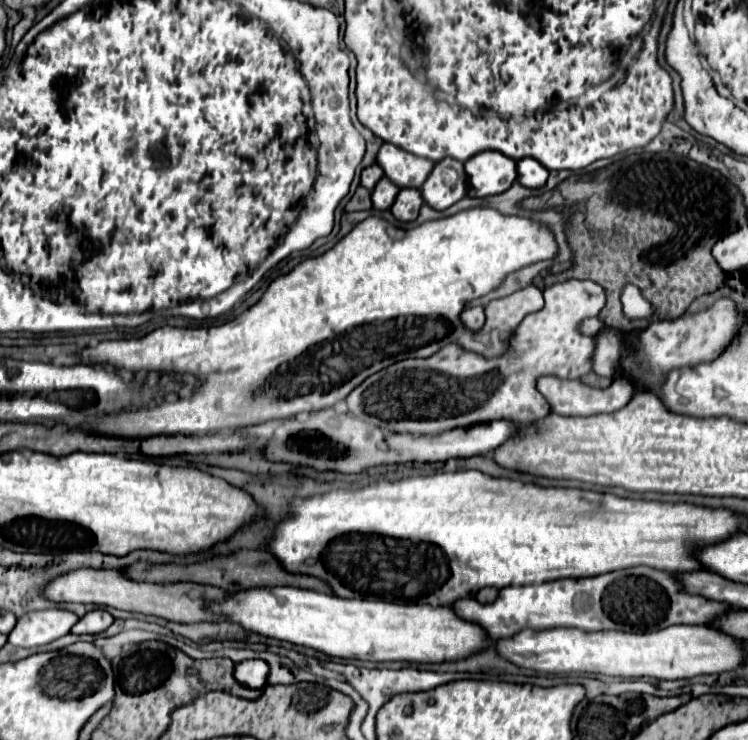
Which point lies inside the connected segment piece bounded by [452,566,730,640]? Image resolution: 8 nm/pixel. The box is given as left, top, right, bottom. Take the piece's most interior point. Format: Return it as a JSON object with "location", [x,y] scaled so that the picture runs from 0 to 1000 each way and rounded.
{"location":[857,809]}

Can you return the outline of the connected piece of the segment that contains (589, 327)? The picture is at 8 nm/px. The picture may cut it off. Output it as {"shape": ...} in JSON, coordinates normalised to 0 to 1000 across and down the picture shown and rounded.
{"shape":[[[798,428],[797,430],[787,430],[787,431],[783,431],[777,442],[775,442],[775,447],[779,450],[779,451],[783,451],[783,453],[791,453],[791,454],[795,454],[798,453],[803,446],[806,446],[809,443],[807,441],[807,436],[799,431]]]}

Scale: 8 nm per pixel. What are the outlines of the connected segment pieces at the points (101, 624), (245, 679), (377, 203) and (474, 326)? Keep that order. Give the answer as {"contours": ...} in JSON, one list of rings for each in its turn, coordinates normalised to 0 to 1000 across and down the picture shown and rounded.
{"contours":[[[[123,824],[118,827],[112,835],[107,835],[99,849],[96,857],[134,857],[139,854],[147,843],[152,841],[150,830],[144,830],[142,824]]],[[[326,892],[316,897],[313,905],[313,916],[332,930],[350,930],[356,927],[356,916],[358,916],[358,897],[353,892]]],[[[513,238],[513,241],[500,251],[500,257],[497,257],[497,278],[500,278],[503,284],[519,284],[519,281],[524,278],[524,273],[529,270],[532,257],[535,257],[535,254]]],[[[634,414],[634,416],[623,416],[620,424],[615,427],[618,438],[626,446],[642,446],[647,441],[647,414]]]]}

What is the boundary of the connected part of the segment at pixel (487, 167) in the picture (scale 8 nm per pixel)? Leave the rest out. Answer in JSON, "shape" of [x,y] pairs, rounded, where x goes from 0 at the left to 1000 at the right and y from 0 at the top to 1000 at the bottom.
{"shape":[[[650,203],[647,208],[634,208],[623,222],[626,265],[650,268],[676,259],[690,243],[690,216],[679,214],[663,203]]]}

